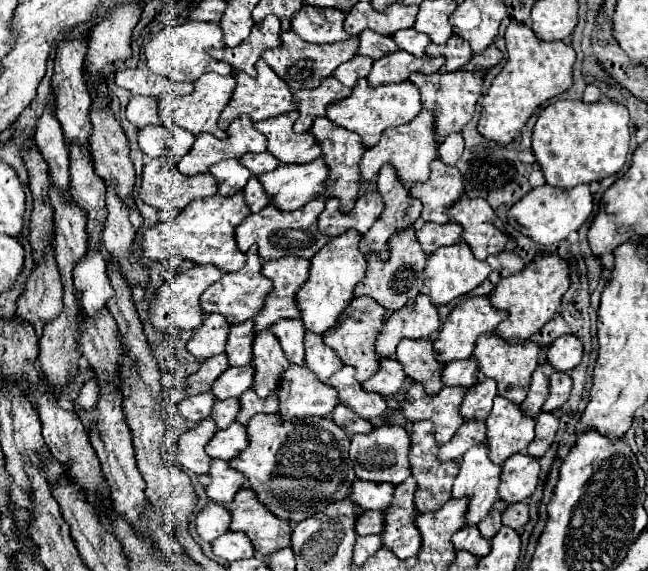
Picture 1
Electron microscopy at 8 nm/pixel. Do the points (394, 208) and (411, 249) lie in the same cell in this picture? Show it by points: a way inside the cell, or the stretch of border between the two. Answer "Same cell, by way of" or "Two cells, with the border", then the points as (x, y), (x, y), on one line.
Two cells, with the border (367, 256), (377, 253), (382, 259), (388, 259), (388, 241), (390, 237), (400, 229), (415, 225)

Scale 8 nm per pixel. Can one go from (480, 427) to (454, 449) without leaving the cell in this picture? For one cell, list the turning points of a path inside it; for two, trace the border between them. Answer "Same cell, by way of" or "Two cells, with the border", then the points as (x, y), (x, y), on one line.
Same cell, by way of (459, 443)

